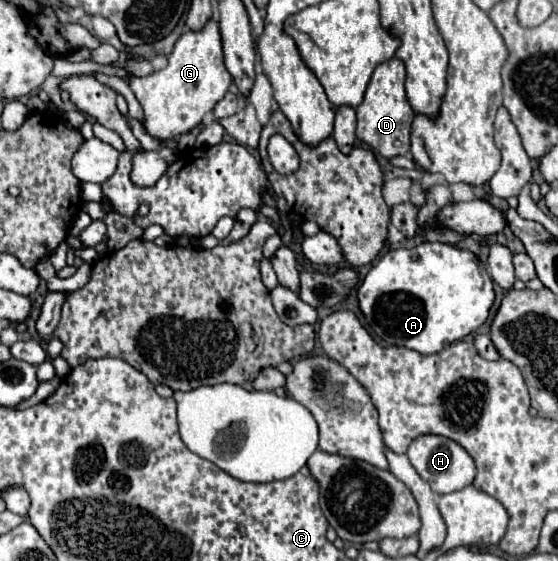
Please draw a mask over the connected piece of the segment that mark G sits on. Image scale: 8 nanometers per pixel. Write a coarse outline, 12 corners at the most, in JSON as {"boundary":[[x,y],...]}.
{"boundary":[[219,24],[187,30],[167,68],[133,76],[54,60],[57,77],[123,78],[159,140],[193,130],[225,96]]}

